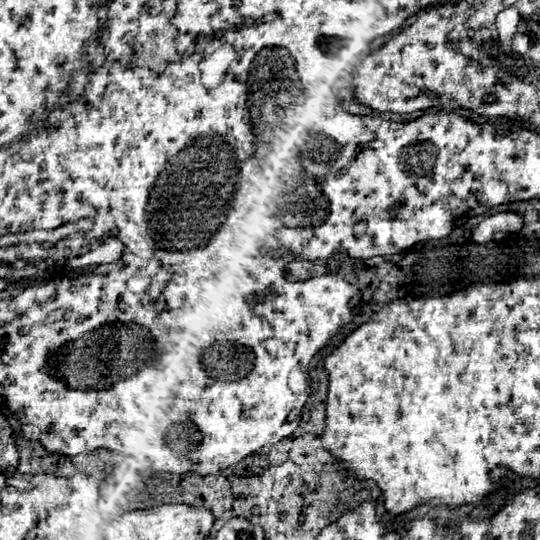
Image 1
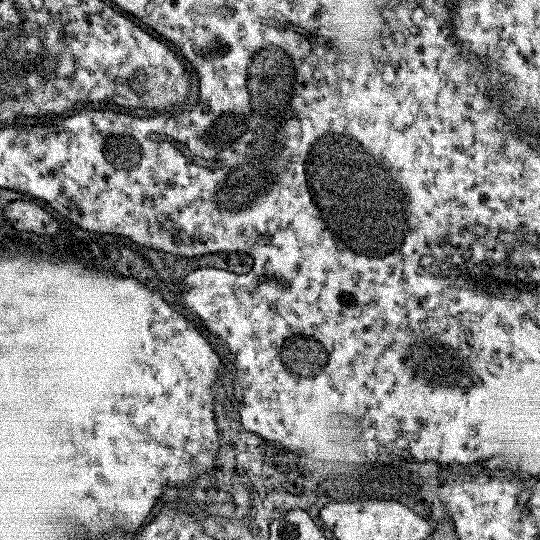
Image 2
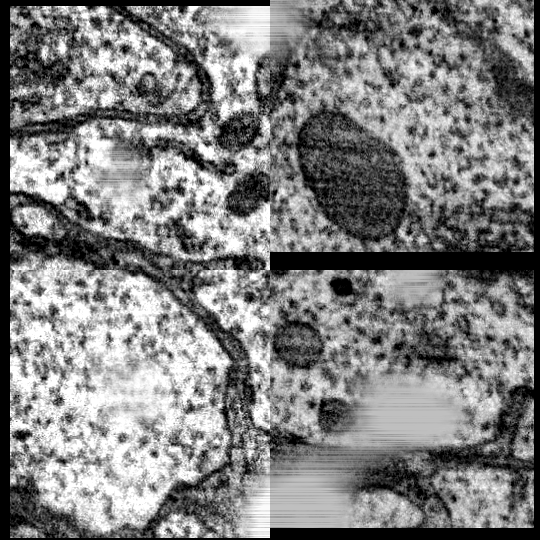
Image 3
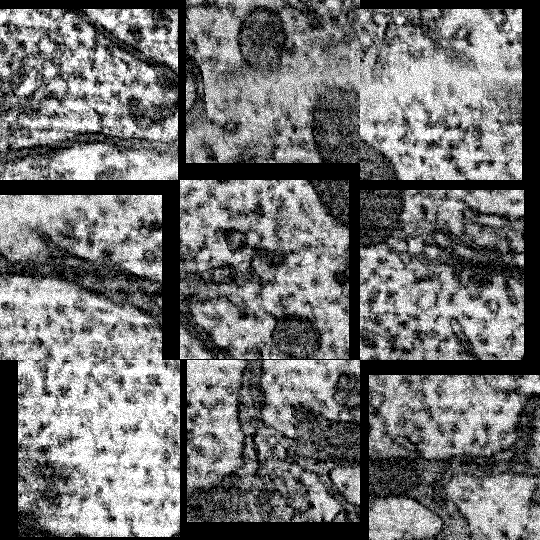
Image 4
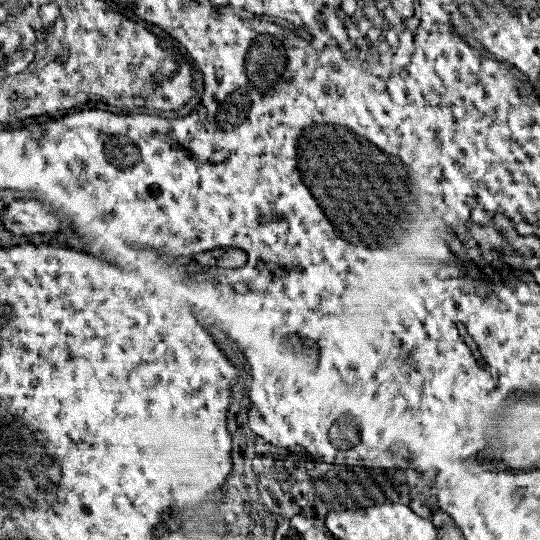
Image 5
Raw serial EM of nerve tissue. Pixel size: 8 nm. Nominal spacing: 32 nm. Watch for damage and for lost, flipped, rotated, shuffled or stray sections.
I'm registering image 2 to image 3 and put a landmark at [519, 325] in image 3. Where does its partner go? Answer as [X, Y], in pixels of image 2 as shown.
[525, 338]

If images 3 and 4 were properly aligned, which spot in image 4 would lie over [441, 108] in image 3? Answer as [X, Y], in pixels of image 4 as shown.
[432, 116]

